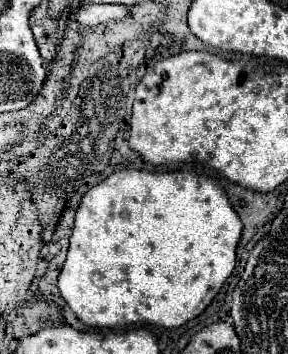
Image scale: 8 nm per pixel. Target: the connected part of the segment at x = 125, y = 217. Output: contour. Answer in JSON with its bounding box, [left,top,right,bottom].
[58,169,242,327]

